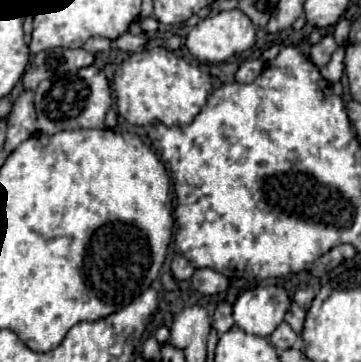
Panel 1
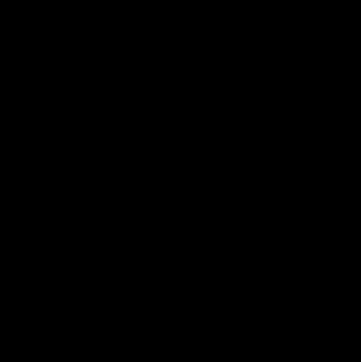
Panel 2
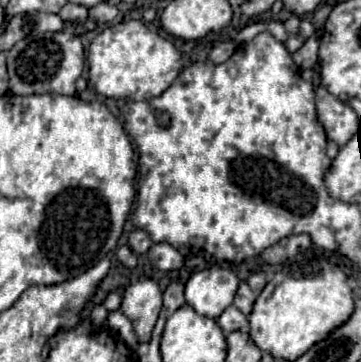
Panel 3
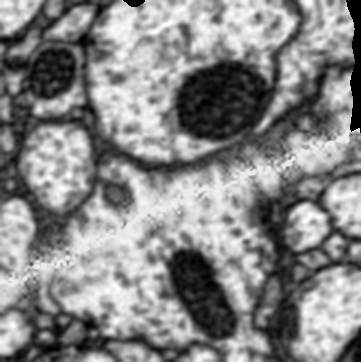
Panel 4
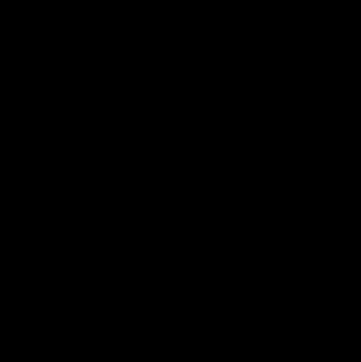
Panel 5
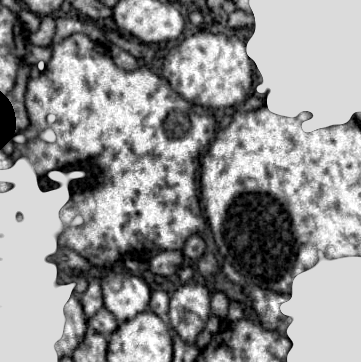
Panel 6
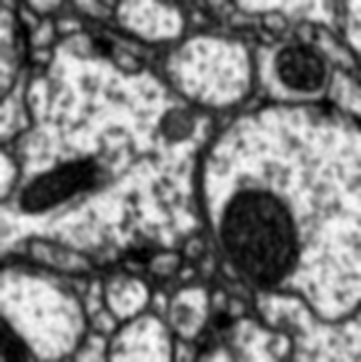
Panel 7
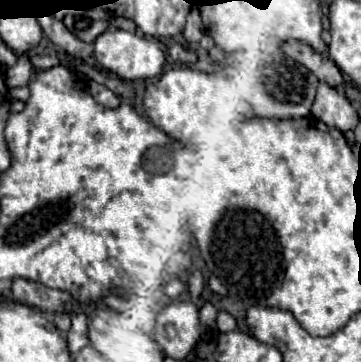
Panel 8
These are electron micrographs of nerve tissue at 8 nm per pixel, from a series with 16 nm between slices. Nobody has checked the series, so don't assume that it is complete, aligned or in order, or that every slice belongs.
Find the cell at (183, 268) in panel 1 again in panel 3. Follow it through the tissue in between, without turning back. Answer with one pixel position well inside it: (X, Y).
(139, 243)

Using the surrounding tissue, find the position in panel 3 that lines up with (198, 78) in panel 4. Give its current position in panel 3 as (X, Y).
(51, 207)

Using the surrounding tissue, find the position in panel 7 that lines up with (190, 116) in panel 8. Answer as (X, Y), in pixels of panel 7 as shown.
(210, 81)

